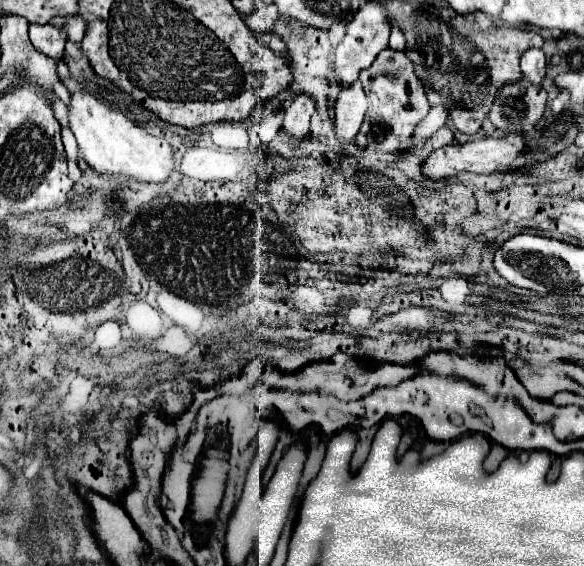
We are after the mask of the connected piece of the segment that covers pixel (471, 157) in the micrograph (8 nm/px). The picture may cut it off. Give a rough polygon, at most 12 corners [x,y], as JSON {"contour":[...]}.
{"contour":[[526,132],[442,146],[424,162],[432,180],[508,170]]}

